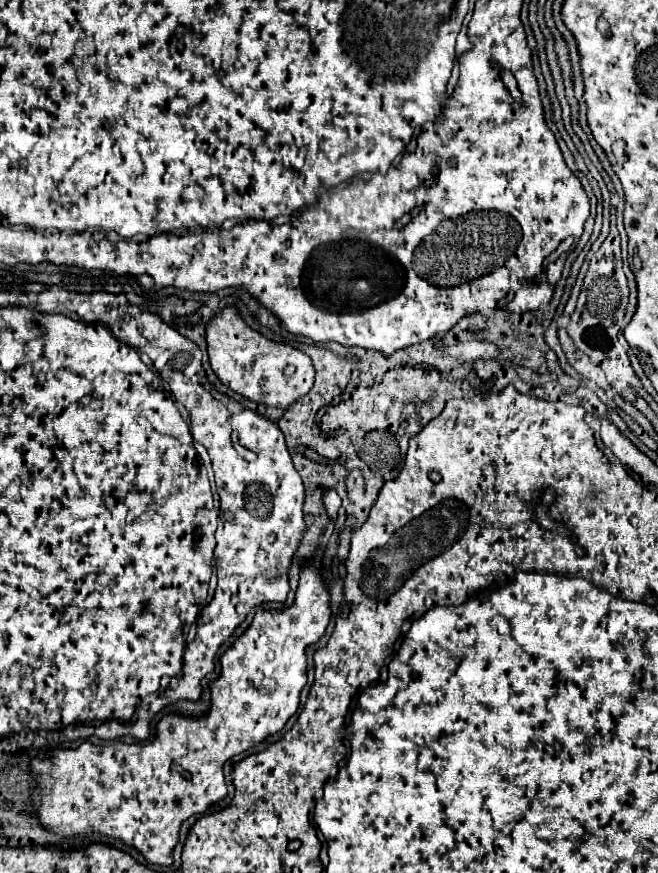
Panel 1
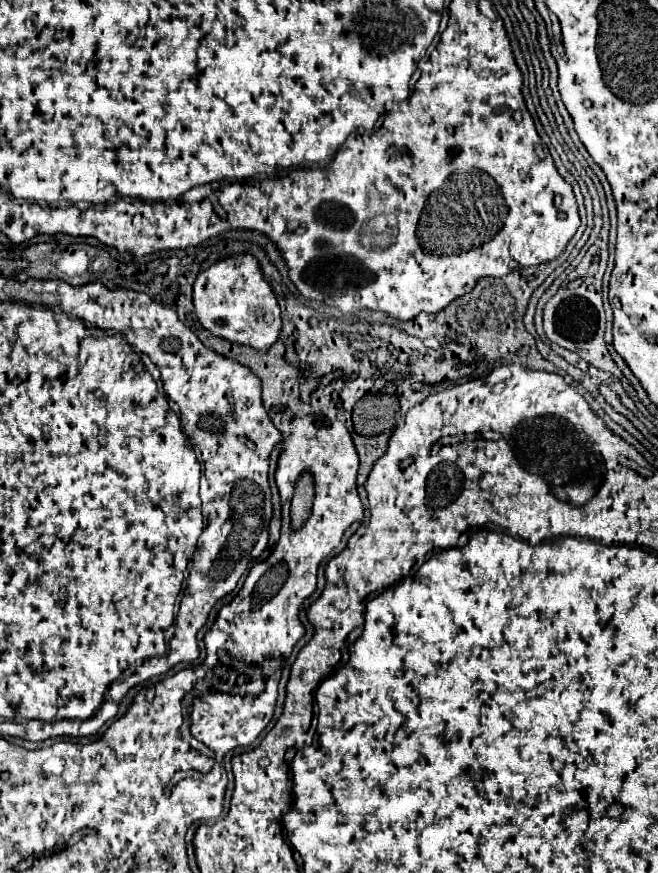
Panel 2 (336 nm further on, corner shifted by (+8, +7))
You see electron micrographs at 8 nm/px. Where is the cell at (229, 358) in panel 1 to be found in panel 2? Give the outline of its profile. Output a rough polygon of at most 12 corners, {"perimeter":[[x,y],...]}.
{"perimeter":[[252,255],[194,283],[206,331],[256,351],[282,333],[278,301]]}

